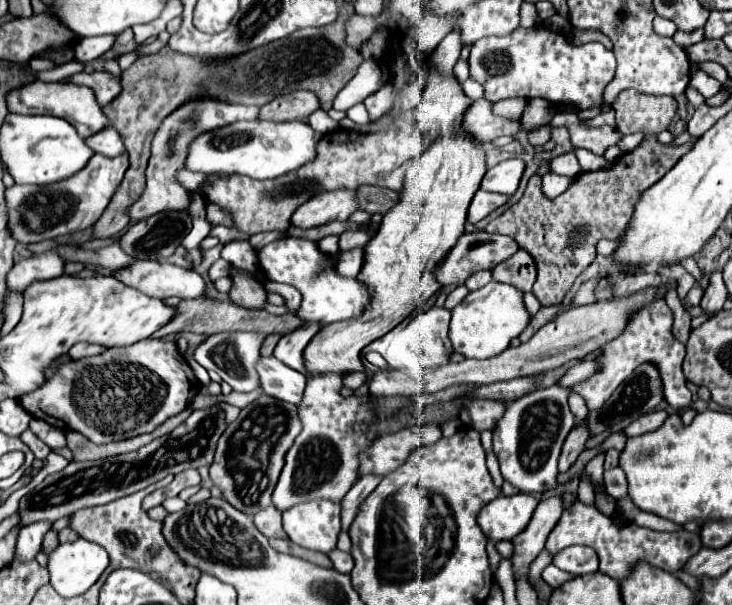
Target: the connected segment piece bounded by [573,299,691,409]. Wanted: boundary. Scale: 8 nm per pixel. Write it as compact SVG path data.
M665 299L653 301L653 305L645 305L645 309L637 309L637 313L629 317L625 331L613 341L609 341L605 347L601 347L599 355L595 357L595 361L599 363L597 373L581 381L579 385L573 385L573 391L585 399L587 409L599 409L611 397L611 393L619 387L619 381L623 381L643 363L653 363L657 366L663 385L663 397L671 407L681 409L689 405L691 391L687 389L687 381L681 371L685 345L681 345L681 341L673 337L671 327L673 327L673 313L669 313Z

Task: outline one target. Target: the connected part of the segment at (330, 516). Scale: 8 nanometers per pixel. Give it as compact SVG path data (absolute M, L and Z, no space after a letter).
M327 499L299 503L283 513L283 529L295 545L329 553L341 531L341 507Z

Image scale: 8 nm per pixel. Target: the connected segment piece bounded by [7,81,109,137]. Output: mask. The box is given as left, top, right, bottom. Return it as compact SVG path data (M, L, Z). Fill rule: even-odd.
M33 81L27 85L21 85L7 93L7 109L9 113L19 115L55 115L65 121L69 121L81 137L91 137L93 133L101 131L109 125L109 119L103 115L101 107L95 101L95 95L89 87L75 85L75 83L45 83L45 81Z

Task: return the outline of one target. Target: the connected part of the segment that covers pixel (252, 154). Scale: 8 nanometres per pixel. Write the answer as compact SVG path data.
M237 121L221 129L201 133L189 145L185 169L213 173L237 173L253 179L275 179L289 171L295 171L315 157L315 141L321 137L305 121L275 123L275 121Z

